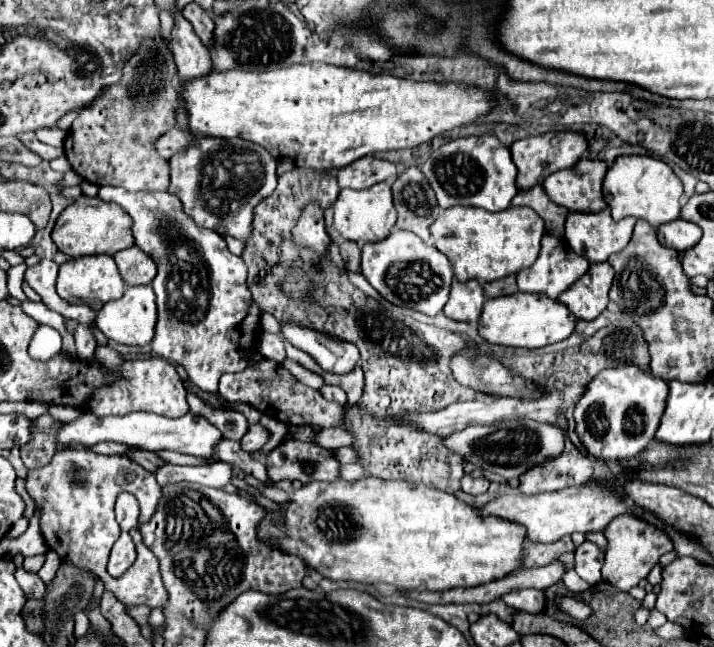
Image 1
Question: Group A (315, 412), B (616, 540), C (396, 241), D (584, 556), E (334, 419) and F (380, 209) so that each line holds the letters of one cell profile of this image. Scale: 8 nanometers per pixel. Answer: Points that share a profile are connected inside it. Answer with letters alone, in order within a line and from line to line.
A E
B
C
D
F

